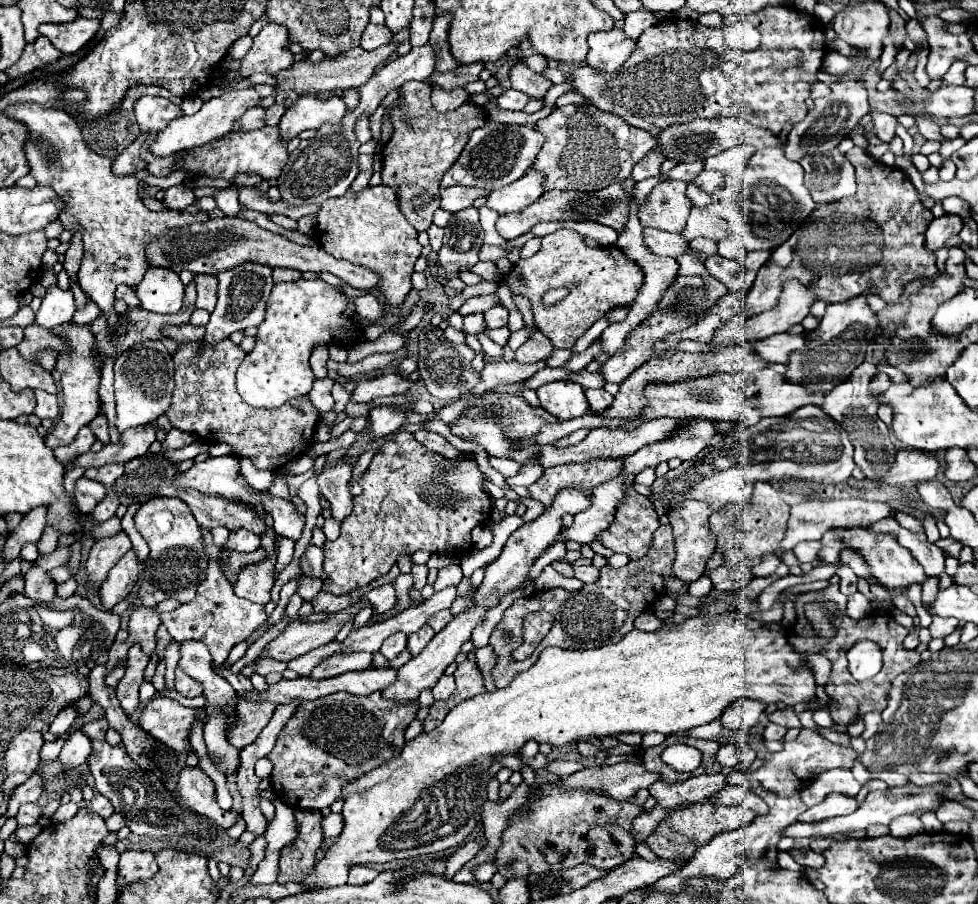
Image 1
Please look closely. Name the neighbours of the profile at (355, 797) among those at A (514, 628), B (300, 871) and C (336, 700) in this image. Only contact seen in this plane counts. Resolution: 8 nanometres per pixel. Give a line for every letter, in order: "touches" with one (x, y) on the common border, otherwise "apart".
A: touches (582, 649)
B: touches (309, 873)
C: touches (371, 770)

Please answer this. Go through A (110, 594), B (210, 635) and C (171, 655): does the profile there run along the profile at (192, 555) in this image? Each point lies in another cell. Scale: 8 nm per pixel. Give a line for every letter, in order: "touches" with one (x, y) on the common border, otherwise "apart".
A: touches (139, 577)
B: touches (206, 568)
C: apart

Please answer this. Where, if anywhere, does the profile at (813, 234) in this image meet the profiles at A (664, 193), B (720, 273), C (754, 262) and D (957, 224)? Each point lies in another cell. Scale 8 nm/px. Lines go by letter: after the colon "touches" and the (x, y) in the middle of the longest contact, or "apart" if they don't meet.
A: apart
B: touches (752, 285)
C: touches (764, 261)
D: touches (924, 238)

